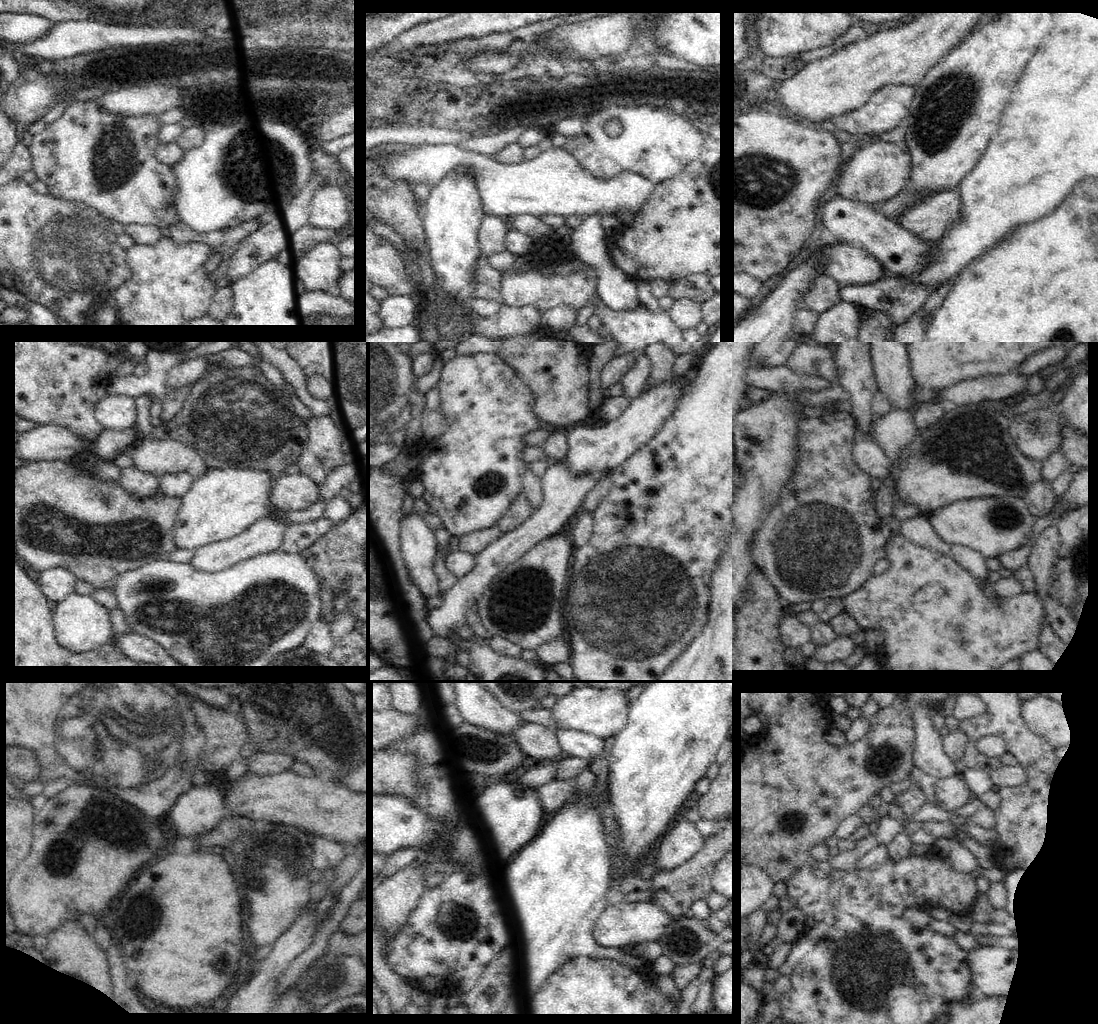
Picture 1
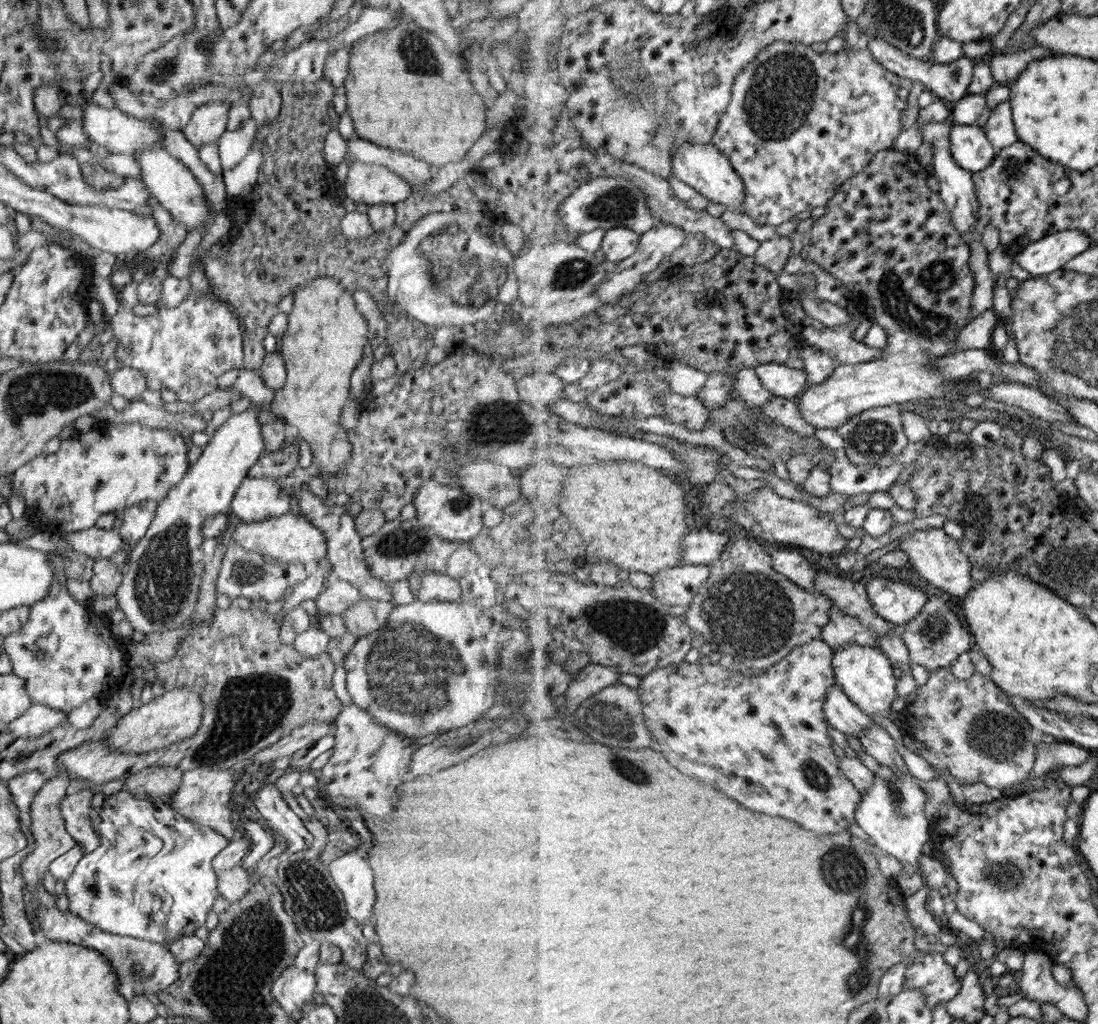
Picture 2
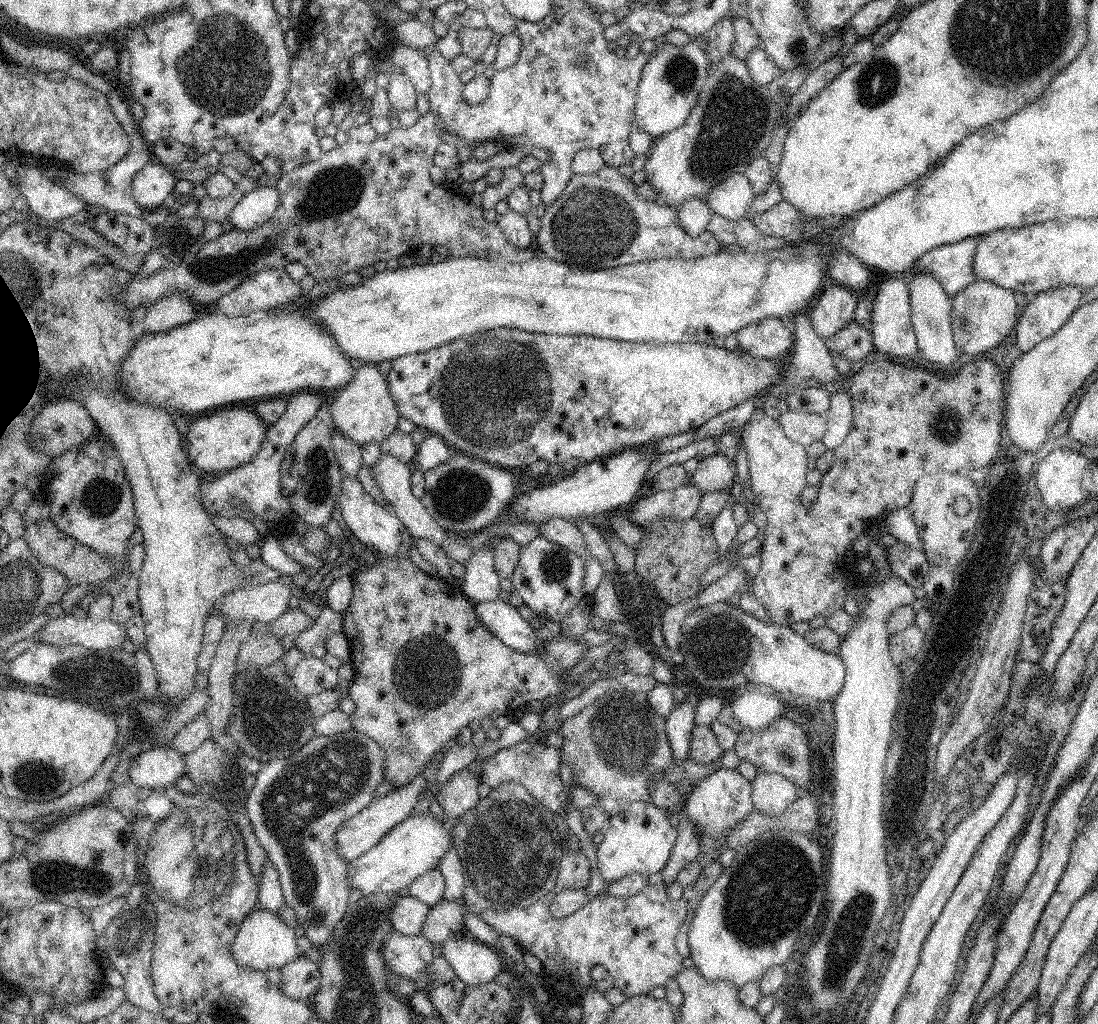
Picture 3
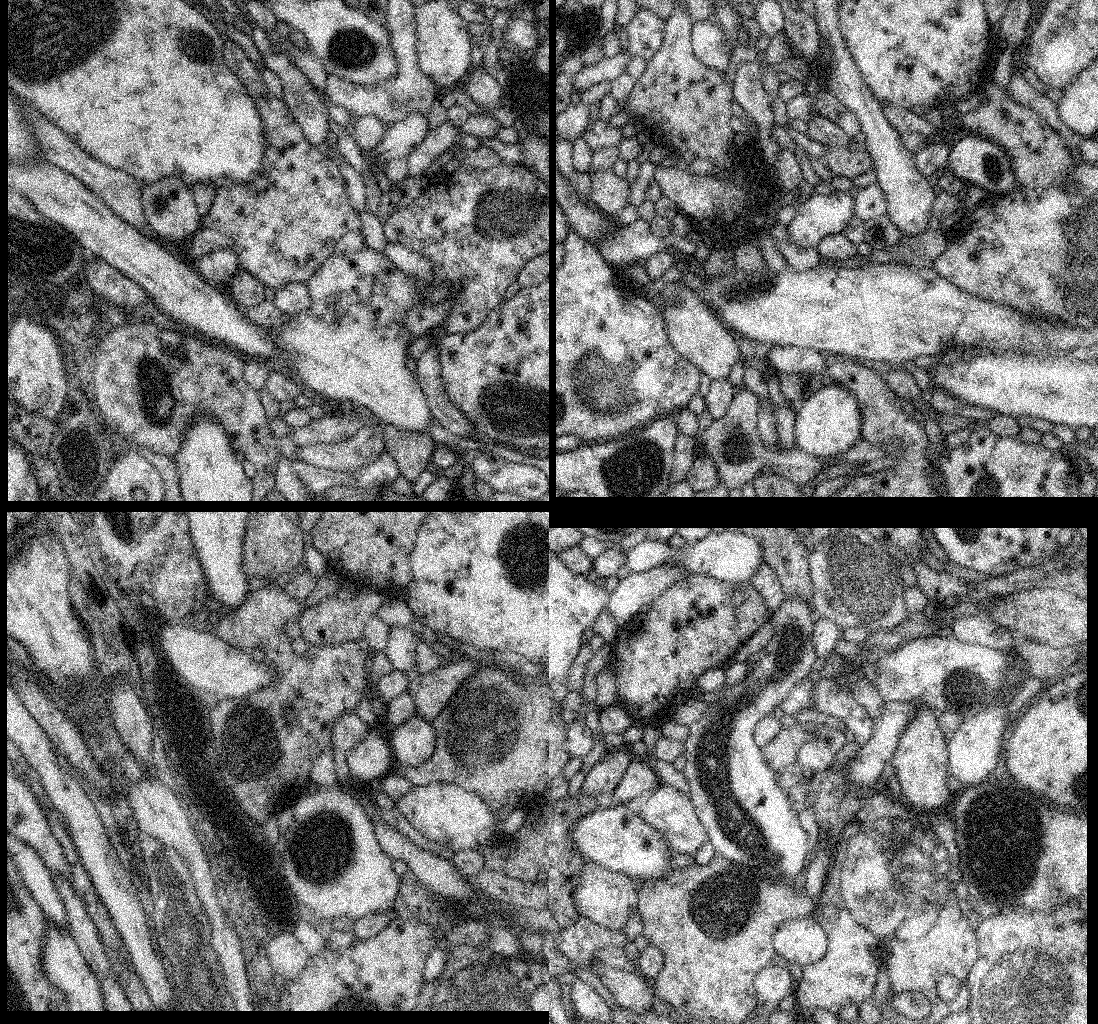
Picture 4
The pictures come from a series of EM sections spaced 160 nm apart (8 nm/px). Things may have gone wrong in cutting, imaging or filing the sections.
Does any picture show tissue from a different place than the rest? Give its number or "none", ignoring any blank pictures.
2

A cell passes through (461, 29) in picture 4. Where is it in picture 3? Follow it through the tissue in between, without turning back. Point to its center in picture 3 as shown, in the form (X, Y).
(669, 89)

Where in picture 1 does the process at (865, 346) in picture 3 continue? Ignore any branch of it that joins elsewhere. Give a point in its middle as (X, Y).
(823, 295)

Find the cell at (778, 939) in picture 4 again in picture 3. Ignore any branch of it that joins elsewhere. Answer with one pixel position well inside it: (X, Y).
(264, 942)

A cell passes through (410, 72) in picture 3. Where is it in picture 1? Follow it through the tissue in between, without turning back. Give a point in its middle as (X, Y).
(950, 792)

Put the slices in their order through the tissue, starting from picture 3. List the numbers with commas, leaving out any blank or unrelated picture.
3, 1, 4

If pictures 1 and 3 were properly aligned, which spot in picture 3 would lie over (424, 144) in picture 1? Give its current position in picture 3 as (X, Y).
(881, 729)

